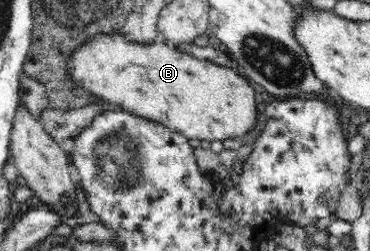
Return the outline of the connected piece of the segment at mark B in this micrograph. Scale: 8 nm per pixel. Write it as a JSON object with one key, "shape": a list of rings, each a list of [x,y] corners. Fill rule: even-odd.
{"shape":[[[117,31],[113,35],[97,35],[81,46],[66,63],[66,72],[79,87],[91,91],[97,100],[110,107],[121,108],[136,116],[163,124],[190,140],[233,139],[245,135],[257,121],[257,101],[249,80],[233,64],[220,66],[179,51],[165,41],[135,43]]]}

